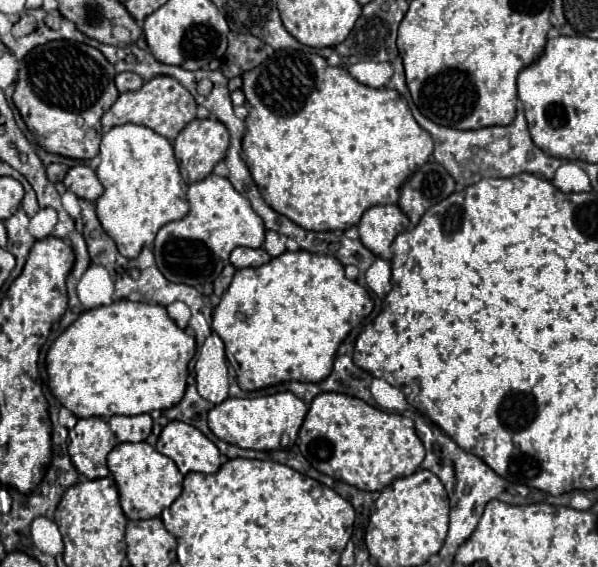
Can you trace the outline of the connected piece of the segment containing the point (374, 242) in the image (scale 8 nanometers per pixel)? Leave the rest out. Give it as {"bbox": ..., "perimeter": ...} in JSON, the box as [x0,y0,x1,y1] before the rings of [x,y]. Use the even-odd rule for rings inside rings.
{"bbox":[357,204,409,260],"perimeter":[[[397,204],[373,206],[363,214],[357,228],[363,246],[367,246],[375,256],[391,260],[391,242],[397,234],[409,228],[409,218]]]}

